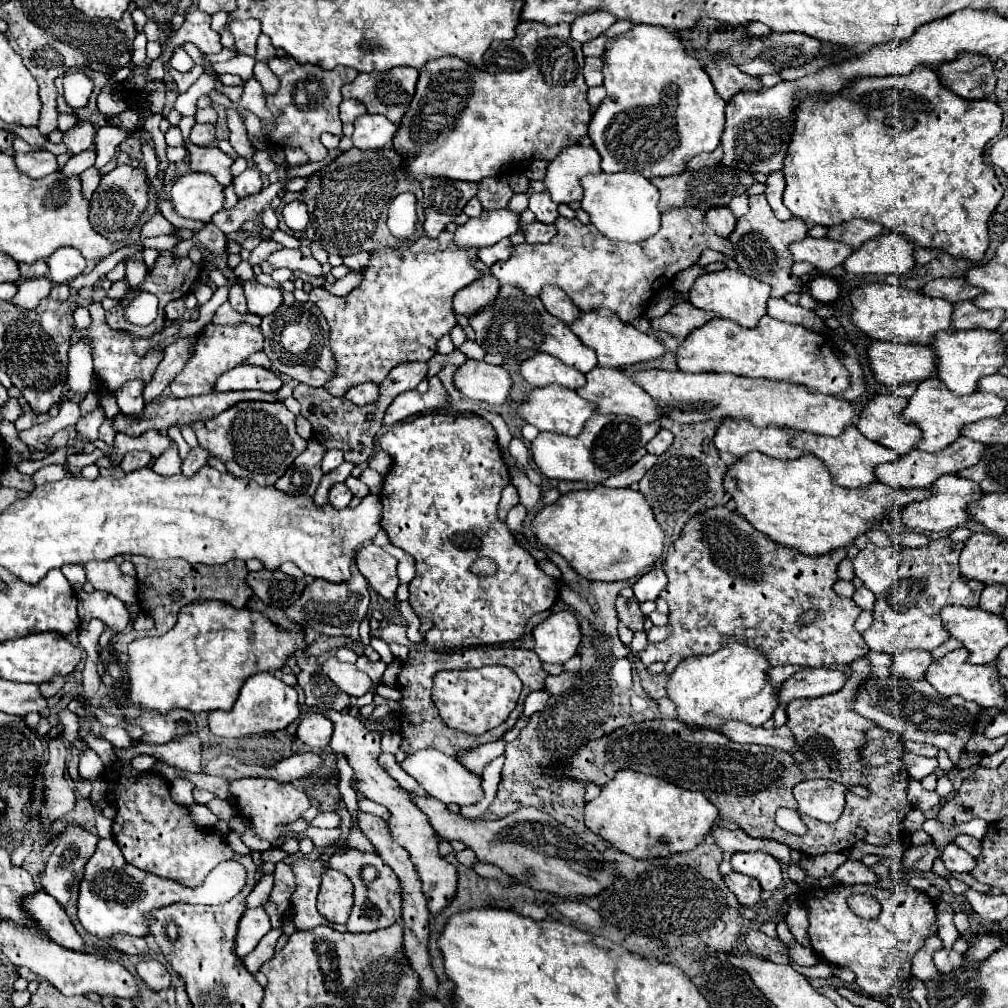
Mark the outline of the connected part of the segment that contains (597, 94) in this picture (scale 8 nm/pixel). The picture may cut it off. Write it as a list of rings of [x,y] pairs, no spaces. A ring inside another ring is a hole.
[[[597,86],[597,88],[589,88],[589,94],[587,94],[587,100],[591,104],[591,112],[595,112],[601,104],[601,100],[605,98],[605,88],[603,86]]]

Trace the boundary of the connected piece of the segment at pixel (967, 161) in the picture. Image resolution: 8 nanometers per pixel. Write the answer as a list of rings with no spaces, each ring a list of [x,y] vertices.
[[[921,66],[913,70],[907,76],[885,76],[885,78],[861,78],[853,84],[849,84],[845,90],[839,94],[829,96],[819,96],[819,94],[805,94],[805,100],[801,100],[799,110],[797,110],[797,128],[791,136],[791,144],[787,150],[783,174],[785,174],[785,192],[783,192],[783,204],[791,210],[795,218],[801,218],[807,224],[821,224],[825,228],[837,226],[841,222],[849,222],[853,218],[863,218],[863,220],[873,220],[883,224],[889,230],[895,230],[903,236],[907,236],[915,246],[921,248],[941,248],[951,256],[981,262],[985,256],[985,250],[989,246],[989,234],[987,234],[987,220],[999,200],[1003,198],[1003,186],[999,184],[995,172],[991,166],[983,162],[983,148],[985,144],[995,138],[1001,132],[1001,118],[1003,112],[993,100],[963,100],[945,86],[941,86],[935,70]]]

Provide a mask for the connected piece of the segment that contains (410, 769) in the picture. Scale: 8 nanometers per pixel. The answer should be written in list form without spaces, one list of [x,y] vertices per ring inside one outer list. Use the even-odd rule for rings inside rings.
[[[417,750],[415,754],[407,756],[401,762],[401,766],[409,776],[413,776],[427,790],[427,794],[435,796],[437,800],[441,800],[445,804],[467,806],[467,804],[475,804],[483,798],[481,778],[477,778],[467,768],[463,768],[455,758],[449,758],[447,754],[441,754],[437,750]]]

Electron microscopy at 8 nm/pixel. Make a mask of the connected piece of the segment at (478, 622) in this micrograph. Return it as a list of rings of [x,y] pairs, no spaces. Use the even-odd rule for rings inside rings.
[[[429,412],[429,414],[423,414],[421,418],[415,418],[411,422],[401,422],[401,424],[395,424],[391,426],[381,438],[379,438],[379,446],[391,456],[393,464],[391,464],[391,470],[389,474],[385,476],[383,480],[383,488],[381,488],[381,504],[383,504],[383,518],[381,518],[381,526],[383,530],[389,534],[389,540],[393,546],[399,546],[401,550],[409,552],[413,558],[415,558],[415,568],[417,568],[417,574],[413,578],[413,582],[409,584],[409,604],[411,608],[415,610],[415,614],[421,618],[421,620],[431,620],[433,622],[433,628],[425,632],[425,644],[429,648],[435,648],[435,650],[451,650],[455,646],[477,646],[477,644],[503,644],[503,642],[515,642],[519,638],[525,636],[525,628],[527,628],[527,622],[531,620],[531,616],[539,614],[539,612],[545,612],[549,610],[555,600],[559,598],[559,586],[557,586],[557,580],[547,576],[539,566],[537,566],[537,560],[517,544],[515,536],[511,534],[509,526],[505,522],[499,520],[497,516],[497,508],[499,508],[499,500],[501,500],[501,492],[503,488],[509,484],[509,470],[501,458],[501,450],[499,450],[499,444],[497,444],[497,436],[495,436],[495,430],[493,426],[477,416],[477,414],[449,414],[449,412]],[[477,558],[491,558],[495,560],[497,564],[497,572],[493,576],[475,576],[471,572],[471,564],[477,560]]]

